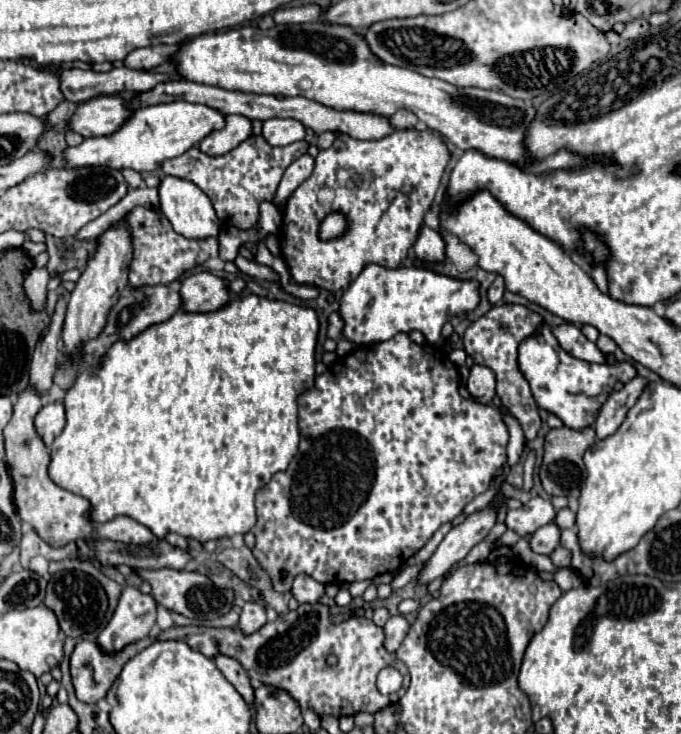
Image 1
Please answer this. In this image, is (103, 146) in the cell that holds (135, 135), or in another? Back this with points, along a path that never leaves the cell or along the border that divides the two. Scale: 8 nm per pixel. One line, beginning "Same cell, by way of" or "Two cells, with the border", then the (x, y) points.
Same cell, by way of (119, 147)

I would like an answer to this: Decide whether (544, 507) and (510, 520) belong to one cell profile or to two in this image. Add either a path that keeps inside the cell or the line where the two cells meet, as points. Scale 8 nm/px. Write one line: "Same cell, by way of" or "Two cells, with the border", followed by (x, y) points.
Same cell, by way of (522, 513), (510, 519)

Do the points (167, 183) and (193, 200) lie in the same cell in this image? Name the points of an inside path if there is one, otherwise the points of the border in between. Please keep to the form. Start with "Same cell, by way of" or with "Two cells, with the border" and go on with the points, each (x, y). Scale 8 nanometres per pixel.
Same cell, by way of (181, 191)

